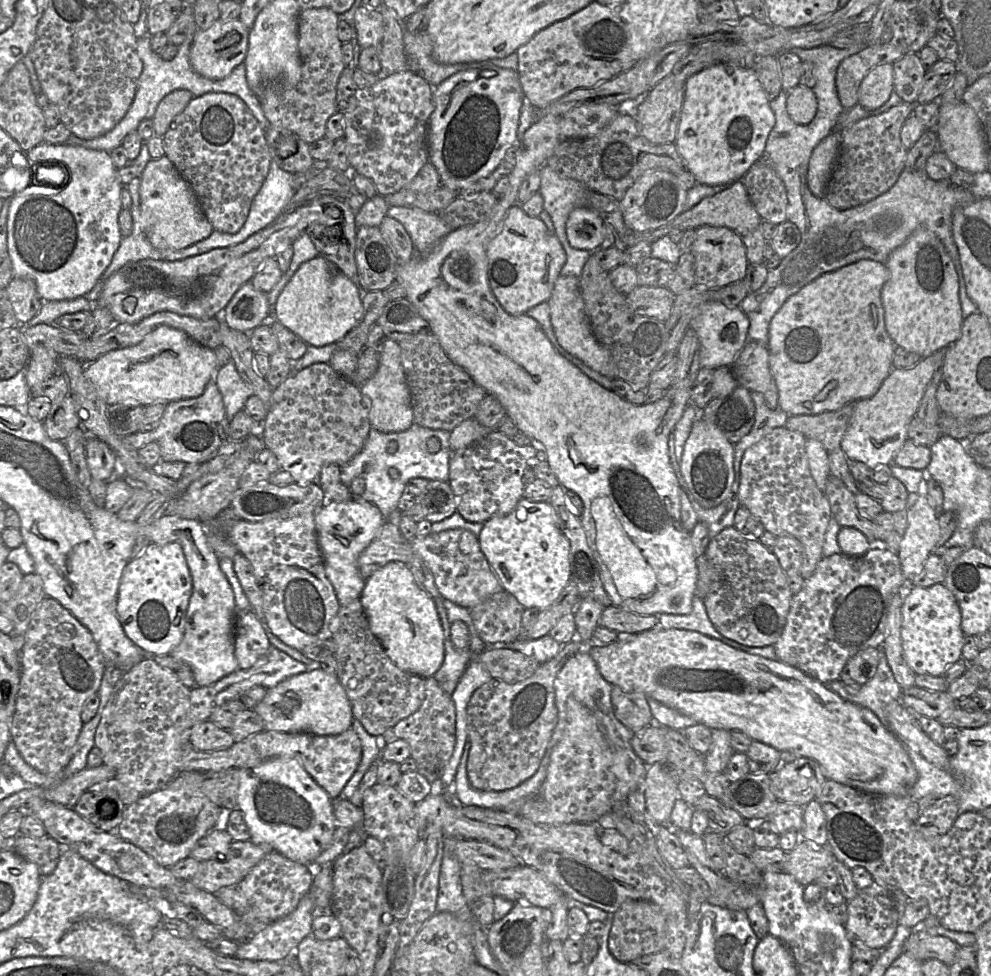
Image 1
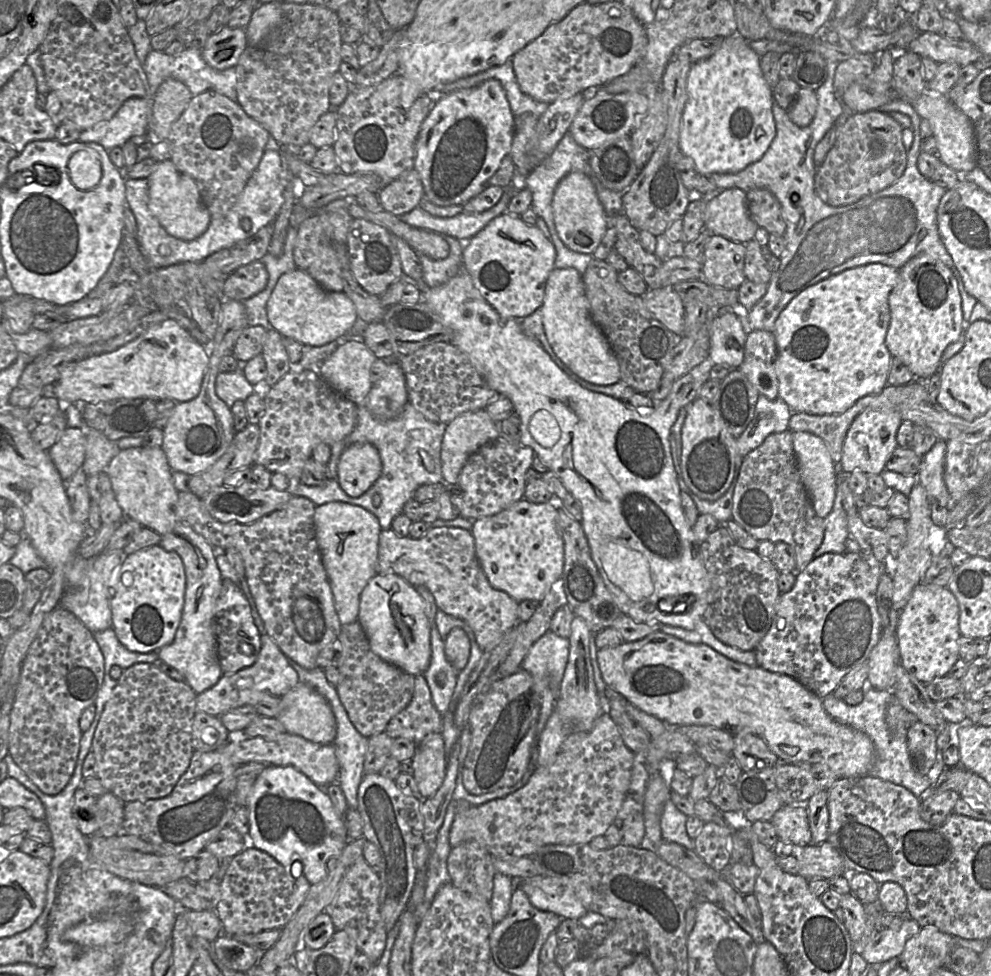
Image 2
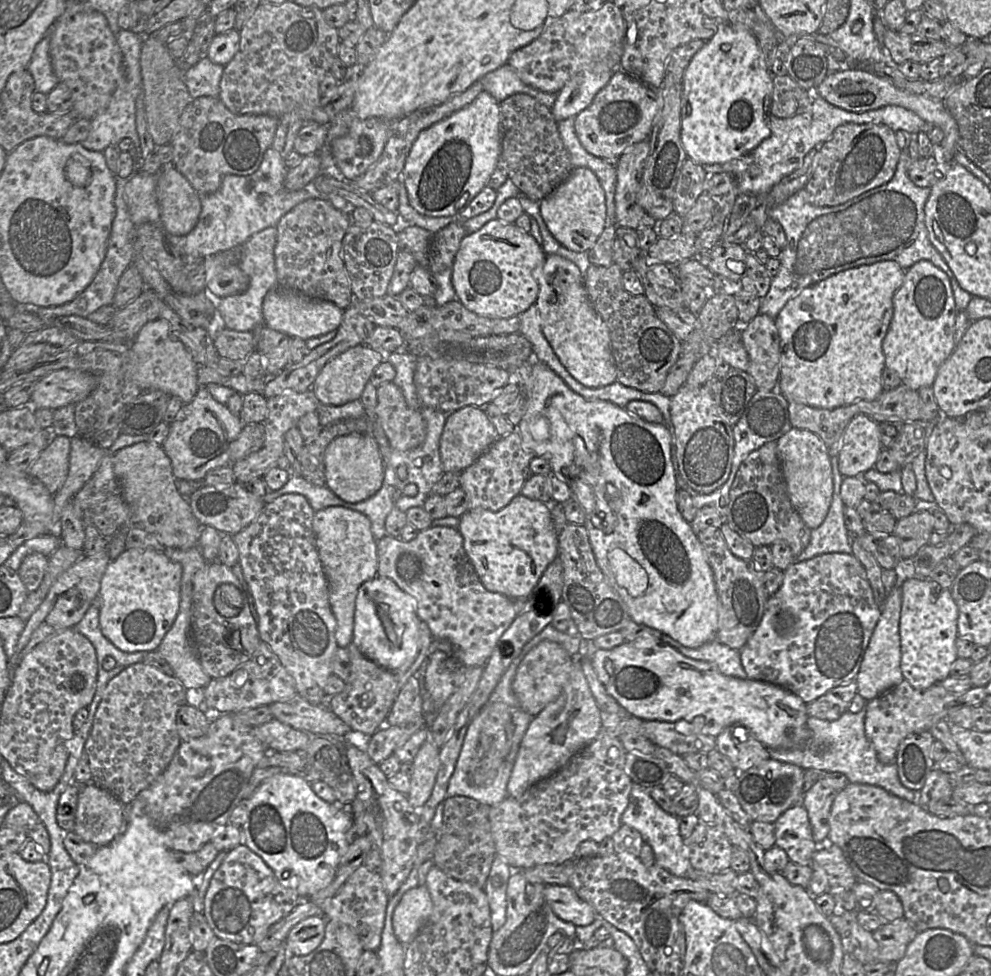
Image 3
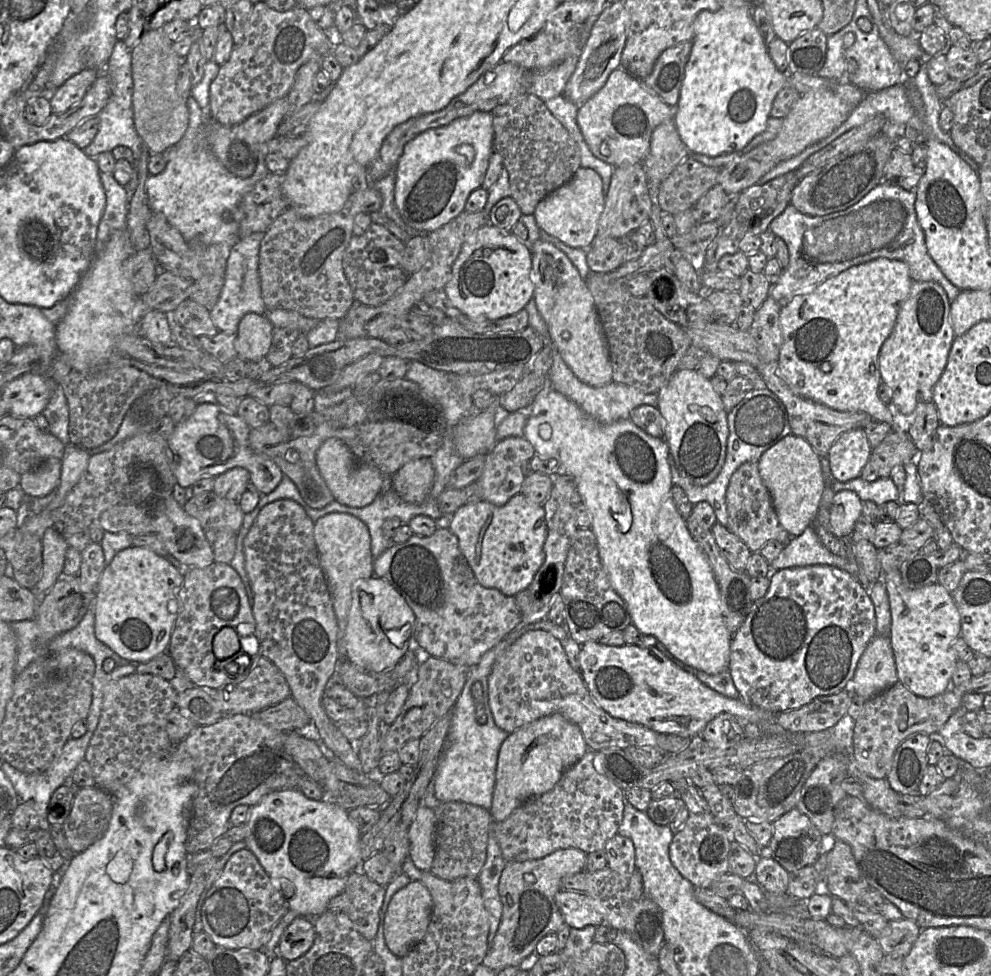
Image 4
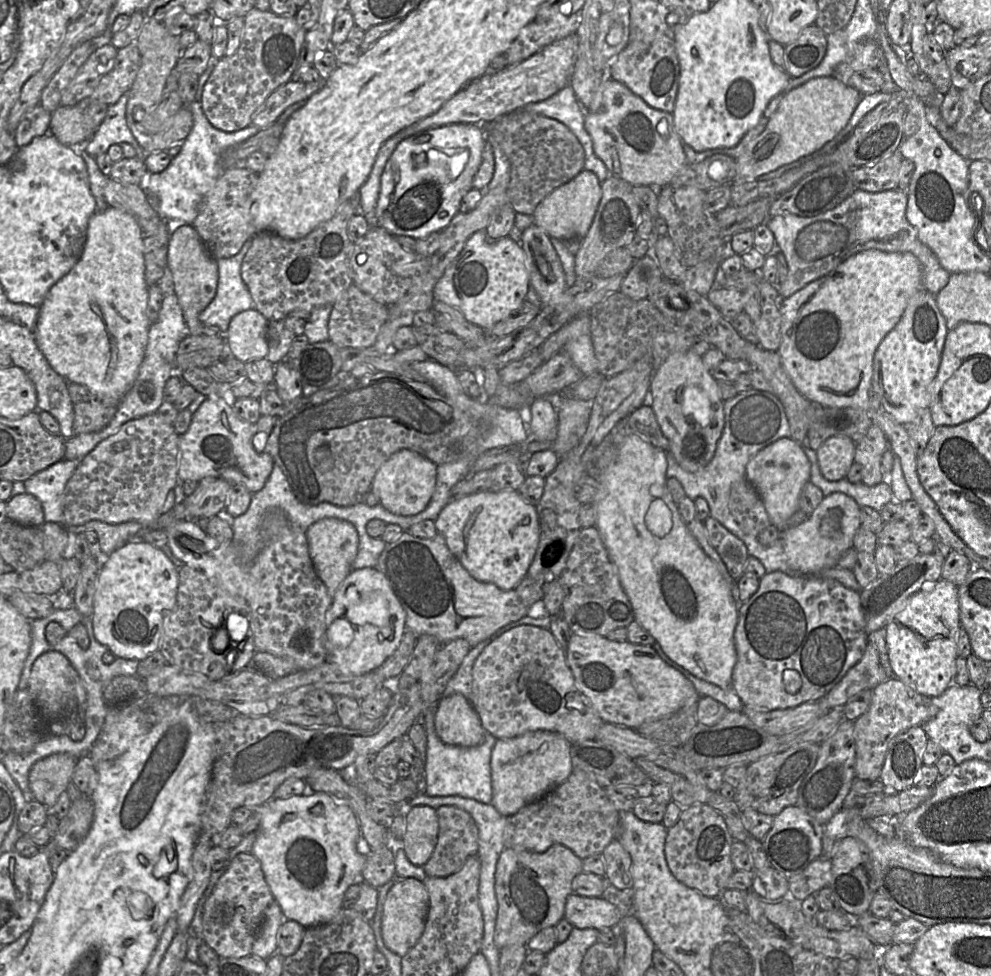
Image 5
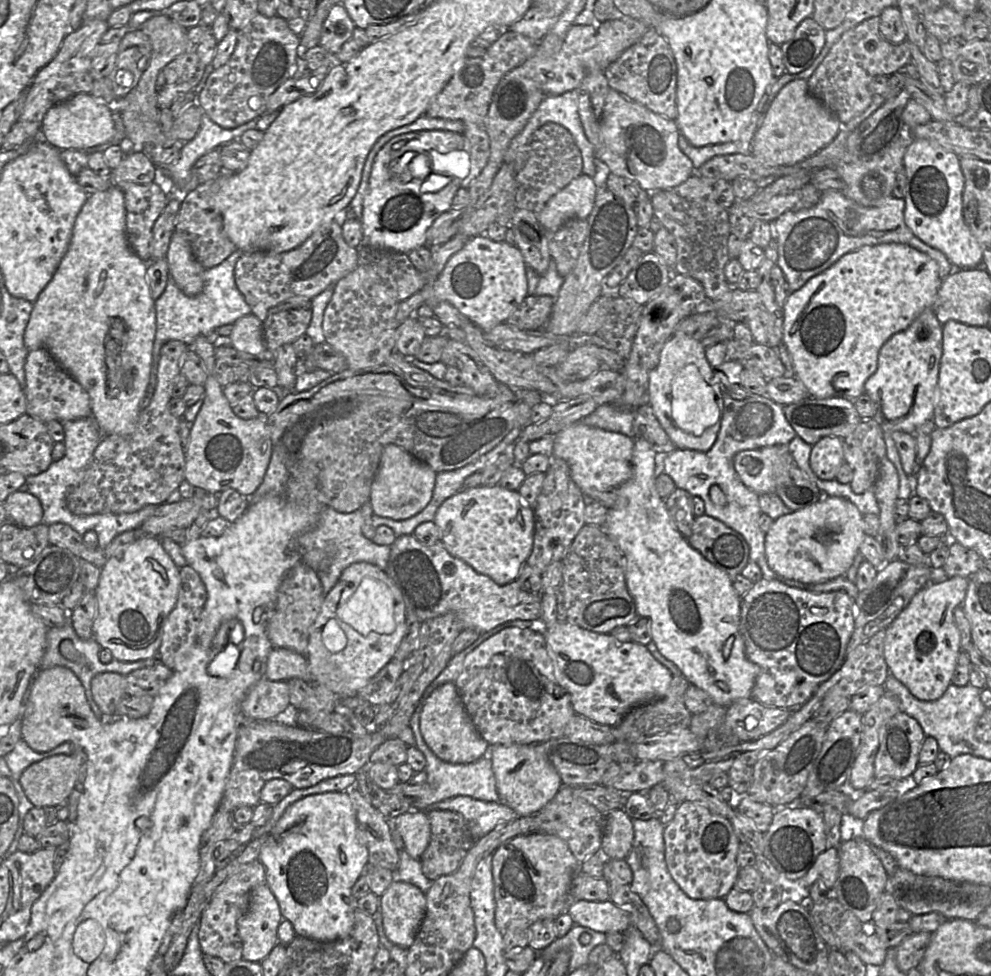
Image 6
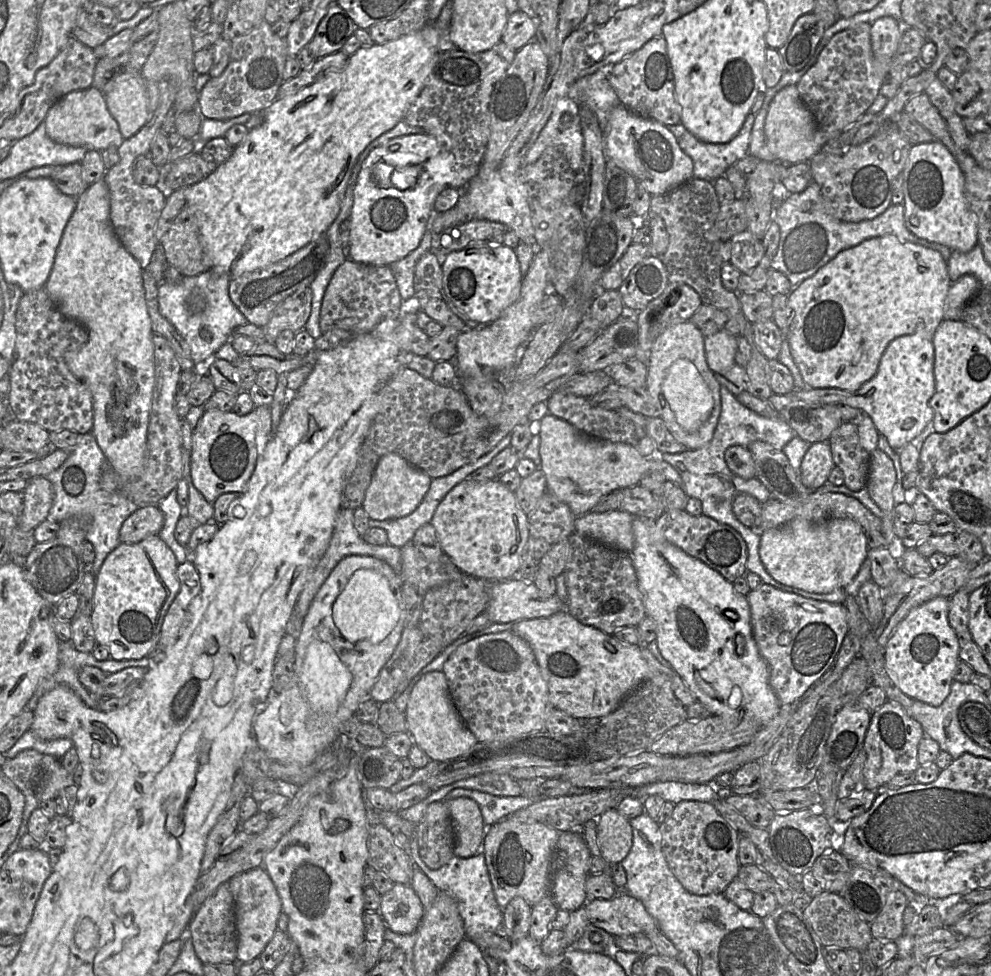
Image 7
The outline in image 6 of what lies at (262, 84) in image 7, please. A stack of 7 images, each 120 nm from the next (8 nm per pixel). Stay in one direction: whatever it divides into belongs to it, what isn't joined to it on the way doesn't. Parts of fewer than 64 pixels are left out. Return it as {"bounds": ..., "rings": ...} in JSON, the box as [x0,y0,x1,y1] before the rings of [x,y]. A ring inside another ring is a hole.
{"bounds":[197,14,300,129],"rings":[[[256,14],[237,31],[237,44],[230,59],[223,66],[213,69],[198,96],[197,104],[214,123],[225,129],[233,129],[257,120],[265,113],[270,95],[290,78],[290,69],[296,61],[299,44],[300,36],[290,30],[286,20],[277,15],[265,17]]]}

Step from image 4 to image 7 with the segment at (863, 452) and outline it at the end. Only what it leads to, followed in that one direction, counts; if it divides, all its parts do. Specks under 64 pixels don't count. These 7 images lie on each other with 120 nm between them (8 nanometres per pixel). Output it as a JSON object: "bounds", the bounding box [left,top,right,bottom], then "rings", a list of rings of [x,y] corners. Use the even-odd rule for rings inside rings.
{"bounds":[801,441,834,491],"rings":[[[828,441],[813,443],[805,453],[801,463],[801,482],[810,491],[816,491],[827,483],[834,466]]]}

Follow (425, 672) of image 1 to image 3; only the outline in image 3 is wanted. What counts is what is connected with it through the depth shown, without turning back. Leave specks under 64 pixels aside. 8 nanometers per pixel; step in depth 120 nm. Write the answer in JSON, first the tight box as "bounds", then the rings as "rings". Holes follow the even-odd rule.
{"bounds":[352,575,420,671],"rings":[[[377,575],[358,589],[352,643],[380,667],[391,671],[410,665],[417,655],[420,619],[416,600],[385,576]]]}

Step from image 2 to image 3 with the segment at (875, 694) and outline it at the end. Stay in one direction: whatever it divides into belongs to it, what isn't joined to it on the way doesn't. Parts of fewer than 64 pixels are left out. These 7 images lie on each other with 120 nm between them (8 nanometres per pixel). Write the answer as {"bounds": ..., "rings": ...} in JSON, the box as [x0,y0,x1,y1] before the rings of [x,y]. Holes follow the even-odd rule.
{"bounds":[769,708,919,805],"rings":[[[866,708],[857,713],[844,712],[835,721],[808,717],[807,728],[810,739],[803,747],[790,749],[769,749],[770,757],[781,762],[800,766],[802,769],[816,769],[844,774],[849,782],[878,786],[892,795],[919,805],[919,791],[910,790],[900,782],[895,762],[882,764],[865,735],[864,719]]]}

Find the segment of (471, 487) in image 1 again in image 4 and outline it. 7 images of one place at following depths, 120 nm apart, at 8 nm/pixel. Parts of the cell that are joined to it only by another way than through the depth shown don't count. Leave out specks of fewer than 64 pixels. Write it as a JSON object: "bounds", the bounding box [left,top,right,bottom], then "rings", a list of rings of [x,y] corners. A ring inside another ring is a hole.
{"bounds":[476,436,535,506],"rings":[[[511,436],[497,441],[486,454],[483,473],[476,481],[481,499],[502,506],[520,493],[525,479],[522,465],[535,454],[533,446],[524,436]]]}

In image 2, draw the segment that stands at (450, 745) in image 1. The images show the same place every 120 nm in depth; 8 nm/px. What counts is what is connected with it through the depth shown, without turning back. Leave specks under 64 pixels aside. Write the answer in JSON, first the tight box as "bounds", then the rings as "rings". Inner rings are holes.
{"bounds":[385,675,443,745],"rings":[[[423,675],[415,676],[410,703],[388,723],[385,733],[393,738],[407,738],[417,745],[431,733],[441,733],[443,717],[435,708]]]}

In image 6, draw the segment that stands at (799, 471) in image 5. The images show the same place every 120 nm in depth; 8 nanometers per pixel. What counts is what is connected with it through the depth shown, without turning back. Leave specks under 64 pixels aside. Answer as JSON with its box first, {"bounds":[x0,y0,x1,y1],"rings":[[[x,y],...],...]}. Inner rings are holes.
{"bounds":[734,445,793,495],"rings":[[[773,445],[738,452],[734,468],[743,484],[758,495],[775,493],[778,479],[793,463],[788,445]]]}

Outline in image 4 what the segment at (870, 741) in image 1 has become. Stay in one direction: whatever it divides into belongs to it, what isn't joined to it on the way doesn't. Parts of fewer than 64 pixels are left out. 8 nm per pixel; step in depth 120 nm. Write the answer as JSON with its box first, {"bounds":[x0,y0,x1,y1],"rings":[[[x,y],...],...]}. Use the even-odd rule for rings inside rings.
{"bounds":[579,641,791,738],"rings":[[[588,641],[581,646],[579,672],[597,704],[612,717],[644,725],[658,733],[675,734],[693,738],[701,735],[706,725],[721,713],[729,713],[741,721],[757,725],[765,735],[791,733],[784,731],[776,721],[777,714],[746,704],[740,698],[726,697],[701,682],[695,675],[677,666],[665,655],[667,651],[659,642],[656,646],[641,647],[624,644],[609,646]]]}

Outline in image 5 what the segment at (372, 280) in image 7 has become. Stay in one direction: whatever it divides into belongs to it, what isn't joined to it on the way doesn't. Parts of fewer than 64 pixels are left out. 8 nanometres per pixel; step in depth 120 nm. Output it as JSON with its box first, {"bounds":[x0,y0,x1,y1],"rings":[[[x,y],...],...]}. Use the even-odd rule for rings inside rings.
{"bounds":[328,284,388,348],"rings":[[[351,284],[332,306],[328,324],[329,341],[340,348],[372,347],[381,327],[387,320],[388,306],[377,302],[361,291],[355,284]]]}

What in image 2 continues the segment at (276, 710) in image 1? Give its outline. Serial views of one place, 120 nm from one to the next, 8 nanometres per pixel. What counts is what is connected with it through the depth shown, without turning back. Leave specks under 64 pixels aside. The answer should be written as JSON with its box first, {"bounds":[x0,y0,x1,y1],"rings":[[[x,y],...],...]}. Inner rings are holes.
{"bounds":[277,683,336,744],"rings":[[[300,683],[280,697],[277,719],[288,733],[319,744],[333,744],[336,720],[328,701]]]}

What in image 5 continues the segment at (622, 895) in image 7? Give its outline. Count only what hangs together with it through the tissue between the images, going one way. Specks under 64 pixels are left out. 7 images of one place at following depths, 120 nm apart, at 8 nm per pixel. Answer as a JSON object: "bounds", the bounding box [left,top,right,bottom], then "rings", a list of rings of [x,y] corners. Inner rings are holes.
{"bounds":[564,893,622,931],"rings":[[[571,893],[566,900],[564,918],[573,927],[601,931],[614,927],[622,914],[615,905],[602,897],[583,897]]]}

